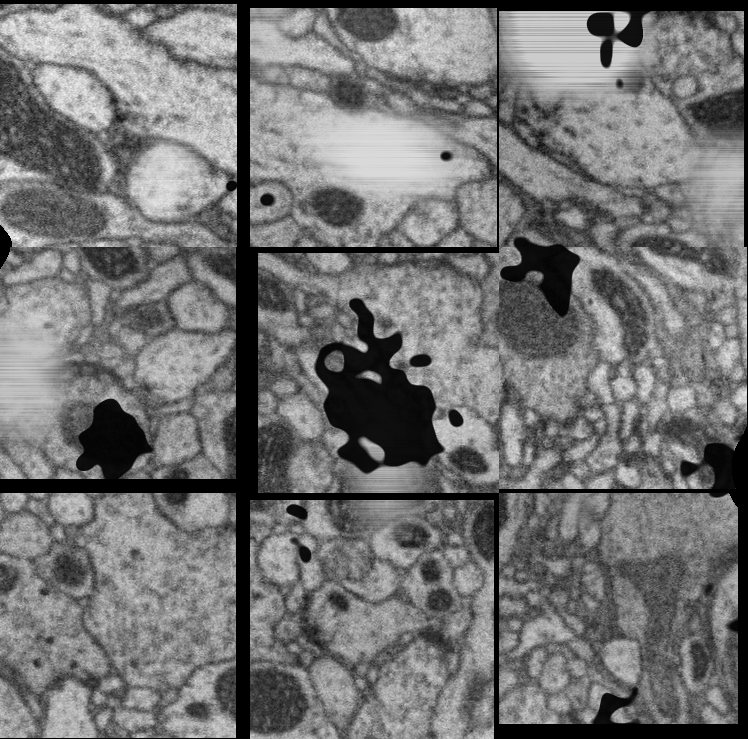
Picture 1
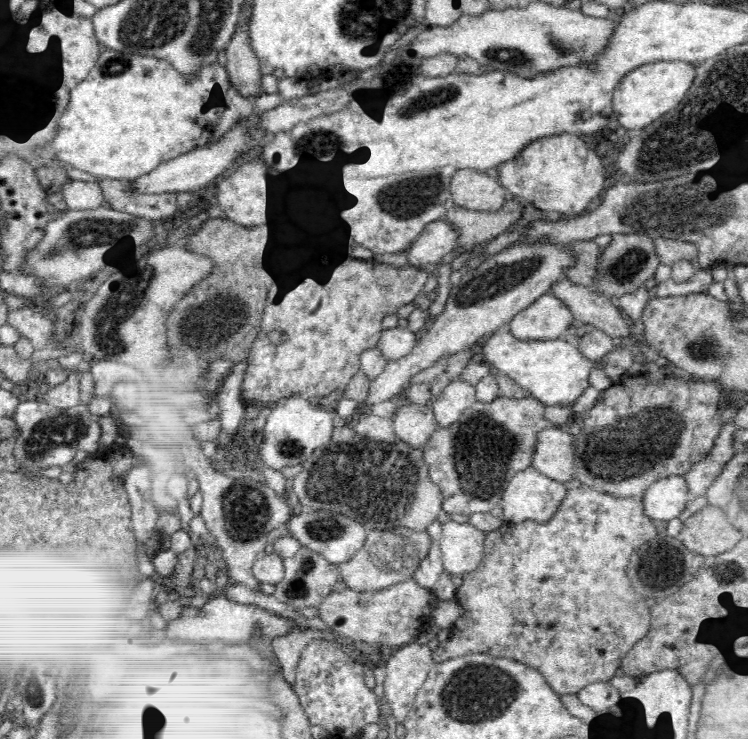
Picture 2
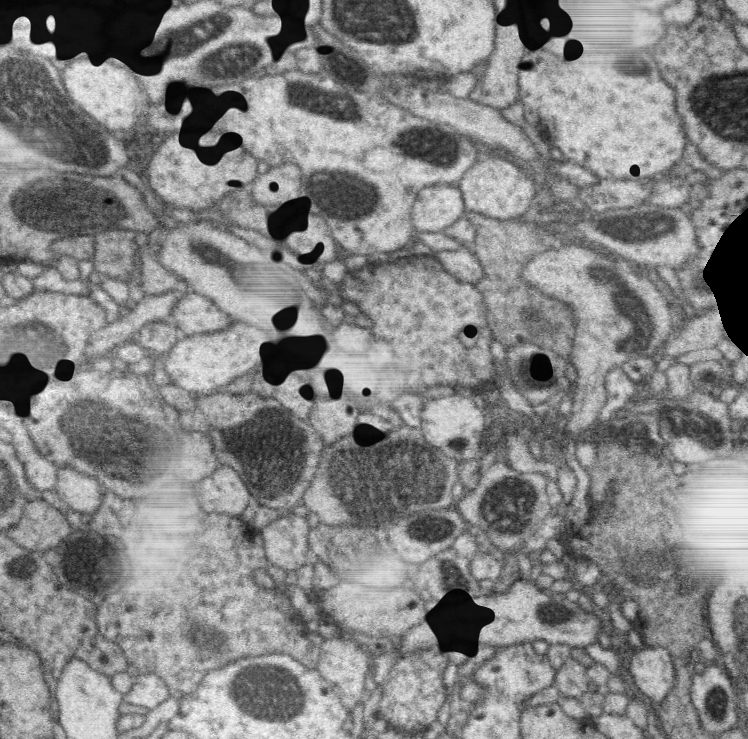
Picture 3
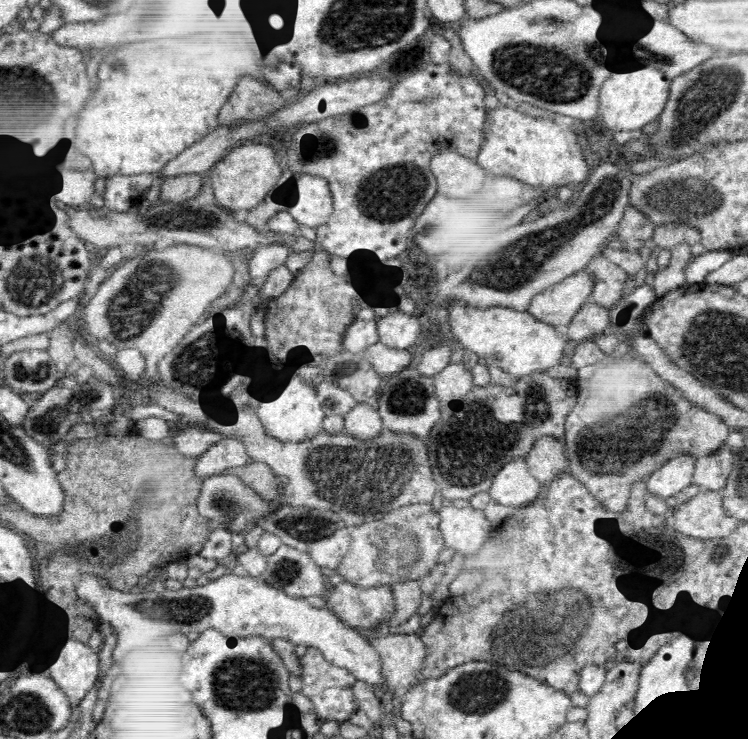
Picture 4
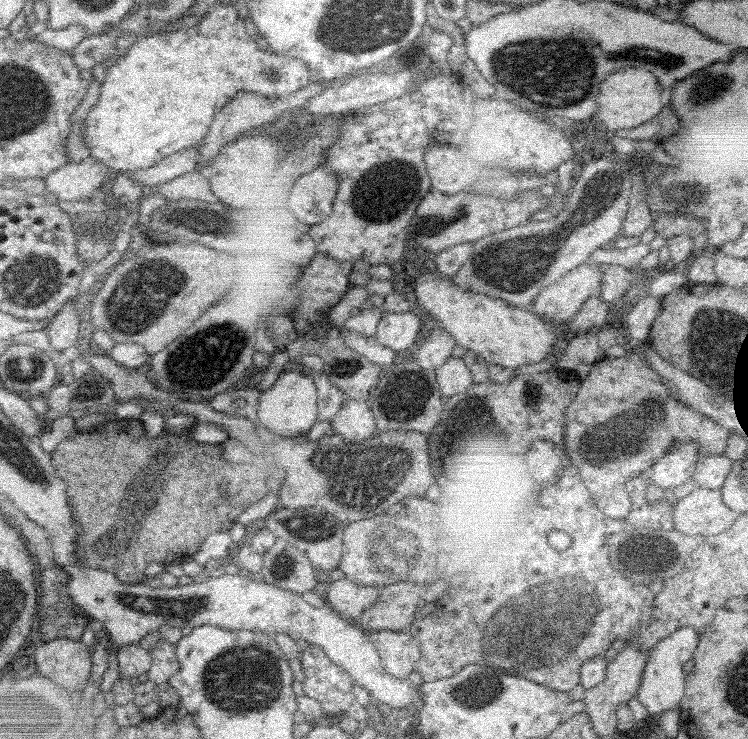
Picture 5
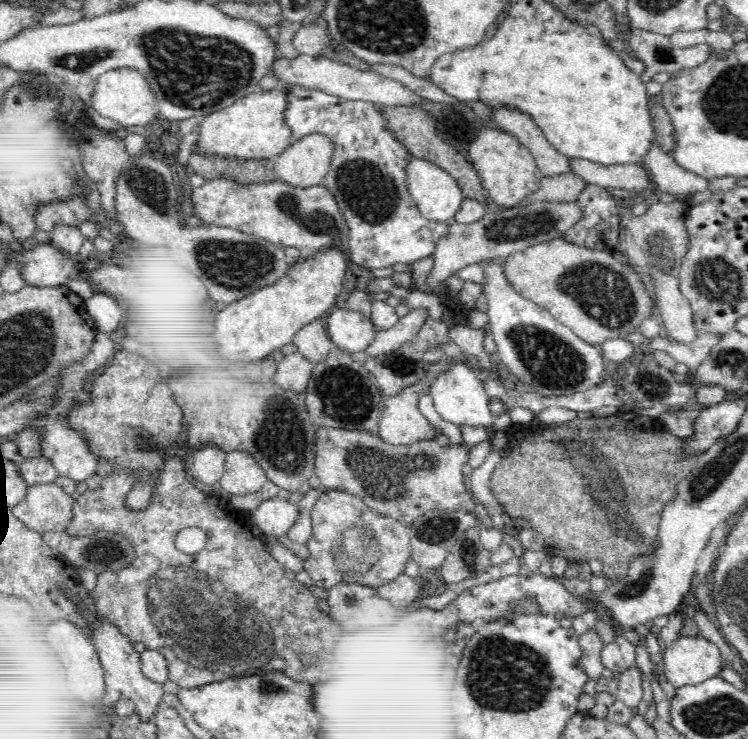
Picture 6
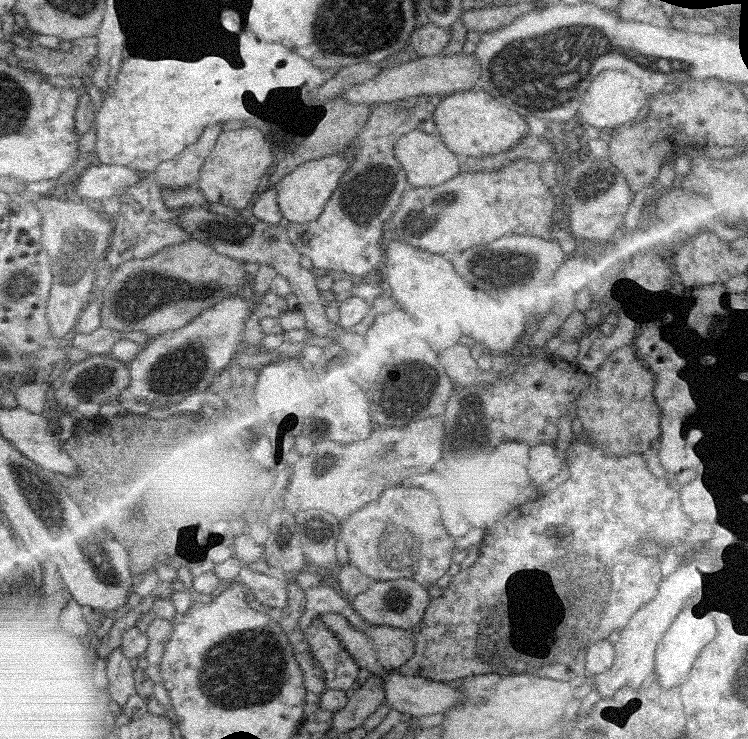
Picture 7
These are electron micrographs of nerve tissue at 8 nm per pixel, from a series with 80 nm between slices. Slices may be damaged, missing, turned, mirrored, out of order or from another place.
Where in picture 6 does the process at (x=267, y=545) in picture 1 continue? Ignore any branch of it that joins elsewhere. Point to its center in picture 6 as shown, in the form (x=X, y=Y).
(x=273, y=516)

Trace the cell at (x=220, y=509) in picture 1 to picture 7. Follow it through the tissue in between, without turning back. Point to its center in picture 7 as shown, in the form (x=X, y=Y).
(x=507, y=463)

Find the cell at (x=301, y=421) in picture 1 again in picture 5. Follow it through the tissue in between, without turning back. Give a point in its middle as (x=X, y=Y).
(x=454, y=376)

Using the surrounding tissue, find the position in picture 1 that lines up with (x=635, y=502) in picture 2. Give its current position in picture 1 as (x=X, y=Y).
(x=98, y=501)

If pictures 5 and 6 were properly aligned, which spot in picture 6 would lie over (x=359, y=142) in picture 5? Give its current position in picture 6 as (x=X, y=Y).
(x=388, y=142)

